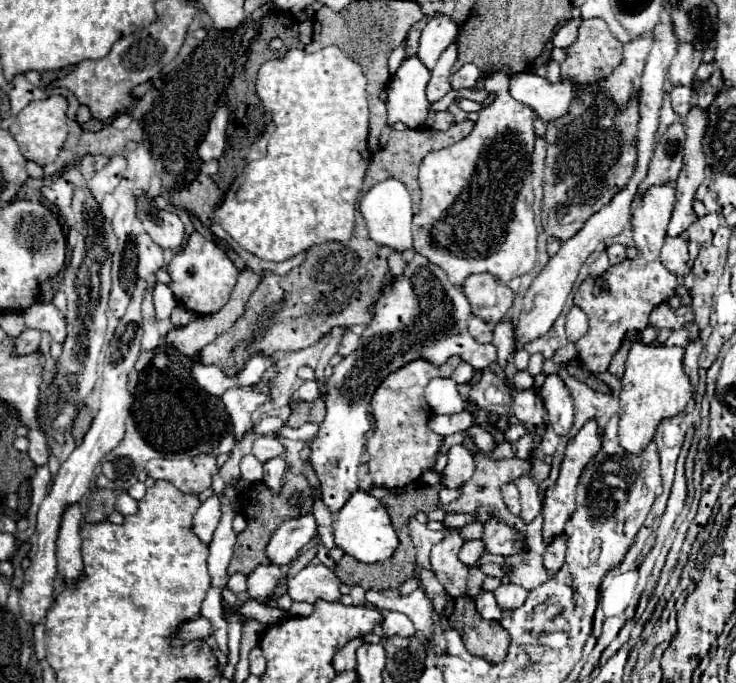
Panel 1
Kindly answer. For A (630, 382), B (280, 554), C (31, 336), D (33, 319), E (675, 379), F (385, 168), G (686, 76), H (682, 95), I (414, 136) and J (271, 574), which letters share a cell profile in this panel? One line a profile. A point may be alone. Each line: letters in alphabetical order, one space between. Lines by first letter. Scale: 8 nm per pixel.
A E
B
C
D
F I
G
H
J

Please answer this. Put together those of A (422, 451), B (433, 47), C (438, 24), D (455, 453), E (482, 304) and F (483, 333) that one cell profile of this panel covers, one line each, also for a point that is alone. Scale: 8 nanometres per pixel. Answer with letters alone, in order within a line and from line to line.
A
B C
D
E
F

